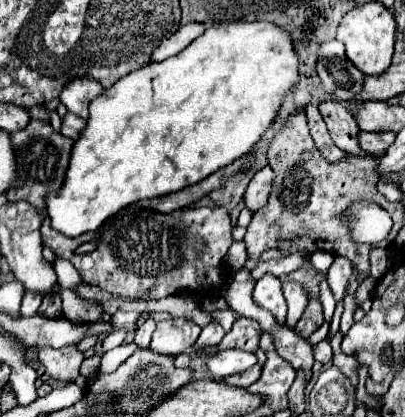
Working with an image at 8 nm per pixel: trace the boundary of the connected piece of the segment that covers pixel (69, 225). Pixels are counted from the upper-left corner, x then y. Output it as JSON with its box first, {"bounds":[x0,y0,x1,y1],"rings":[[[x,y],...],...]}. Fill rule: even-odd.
{"bounds":[46,21,300,237],"rings":[[[232,21],[232,23],[214,23],[210,25],[204,35],[200,35],[196,41],[192,41],[184,51],[180,51],[178,55],[164,59],[160,63],[152,63],[146,65],[144,69],[138,69],[136,73],[128,73],[128,77],[116,81],[116,85],[112,85],[112,89],[104,91],[100,97],[96,97],[96,101],[92,101],[90,105],[90,117],[88,117],[88,125],[84,129],[84,133],[80,135],[80,141],[74,143],[72,149],[72,157],[70,157],[70,165],[68,165],[68,173],[66,173],[66,181],[58,191],[48,193],[46,197],[46,205],[48,205],[48,217],[54,229],[58,229],[60,233],[68,235],[68,237],[76,237],[82,235],[86,231],[94,231],[98,229],[108,217],[116,215],[122,207],[136,203],[136,201],[144,201],[144,199],[152,199],[152,197],[160,197],[160,195],[168,195],[174,191],[180,191],[188,185],[194,185],[196,181],[202,181],[204,177],[216,173],[218,169],[234,163],[236,159],[240,159],[242,155],[250,153],[252,147],[256,145],[256,141],[266,133],[266,129],[274,123],[276,113],[280,111],[284,97],[288,95],[288,91],[292,87],[296,87],[300,81],[300,71],[298,71],[298,55],[294,49],[294,41],[292,35],[288,31],[284,31],[278,25],[272,25],[268,21],[254,21],[254,23],[244,23],[244,21]]]}

